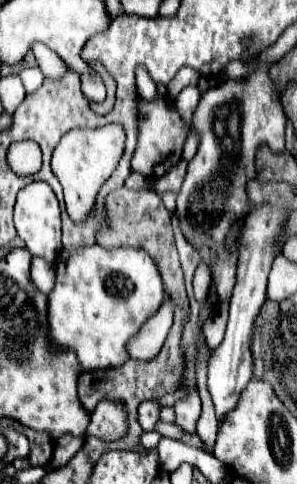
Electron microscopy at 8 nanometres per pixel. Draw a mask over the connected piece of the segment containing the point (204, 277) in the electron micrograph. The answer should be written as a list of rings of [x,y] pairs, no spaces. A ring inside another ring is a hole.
[[[200,264],[196,268],[196,274],[194,274],[194,298],[196,302],[204,302],[208,298],[208,292],[210,292],[210,268],[206,264]]]

